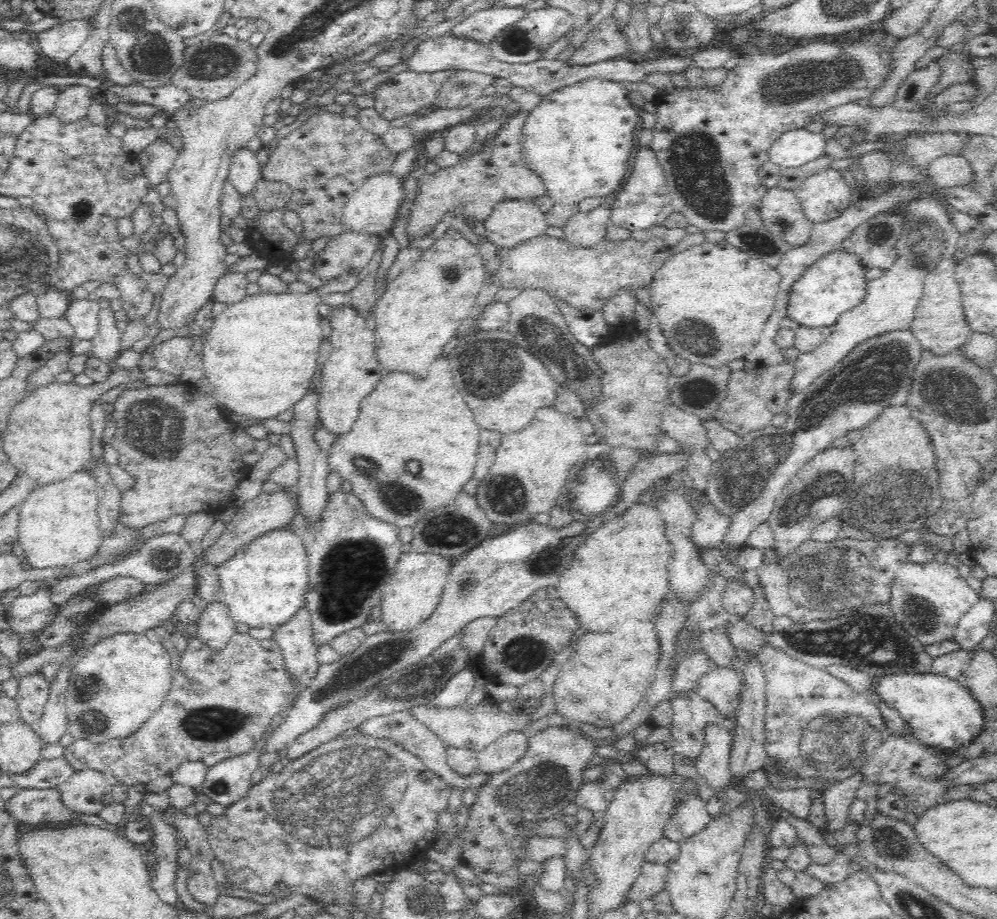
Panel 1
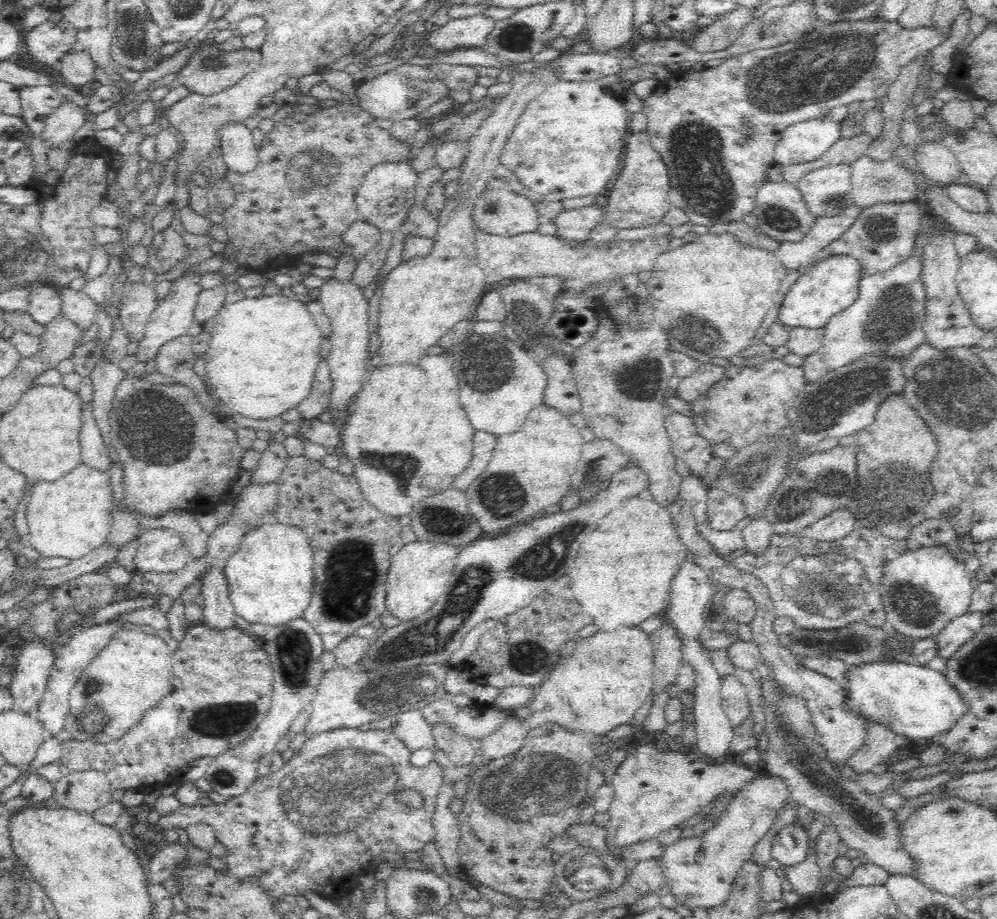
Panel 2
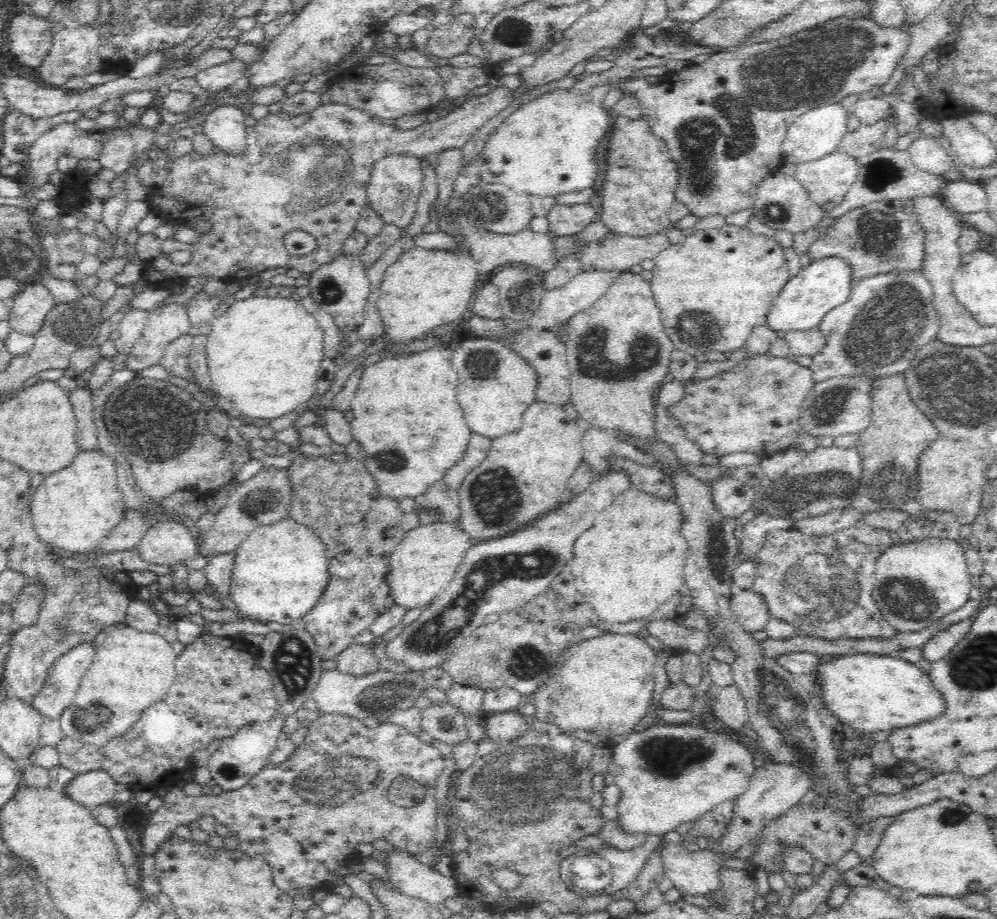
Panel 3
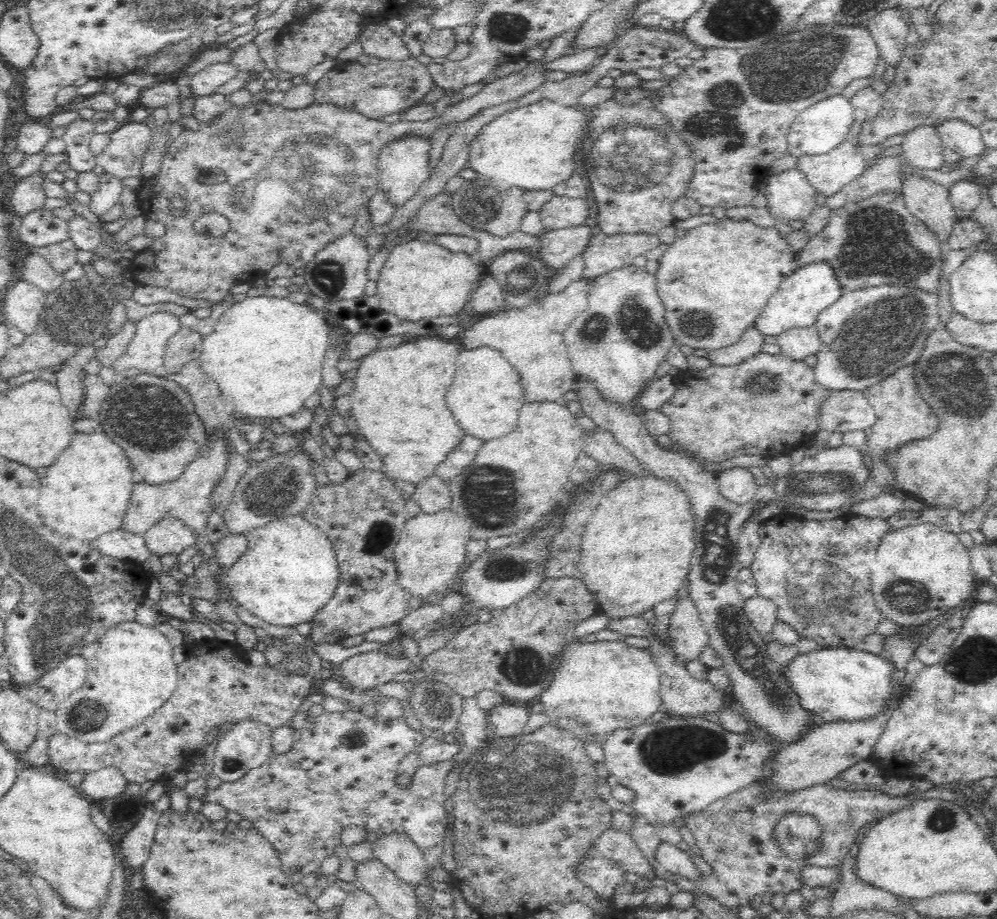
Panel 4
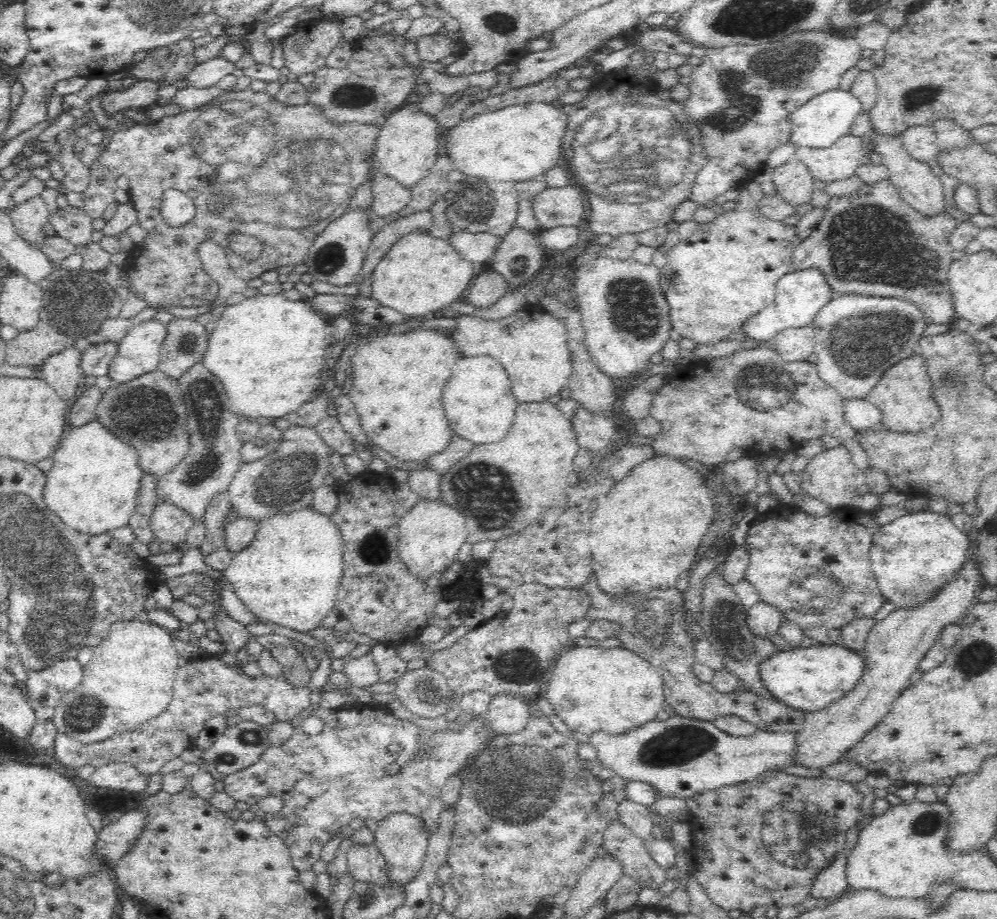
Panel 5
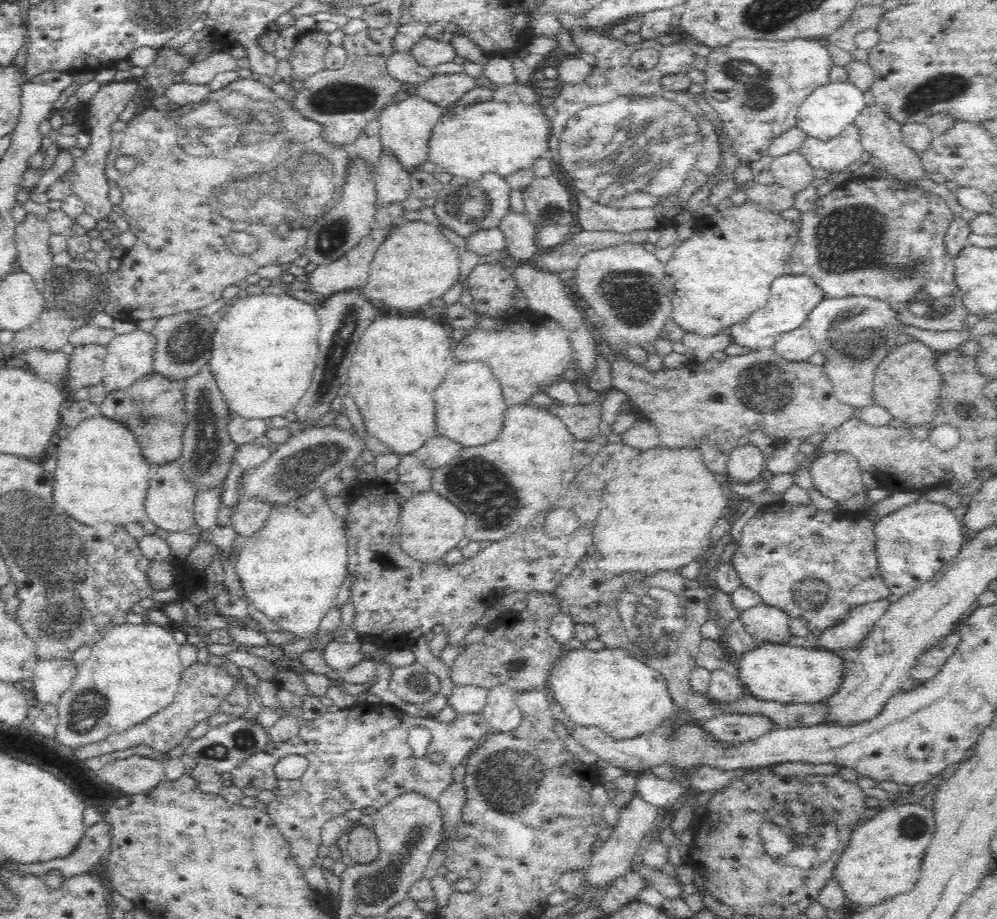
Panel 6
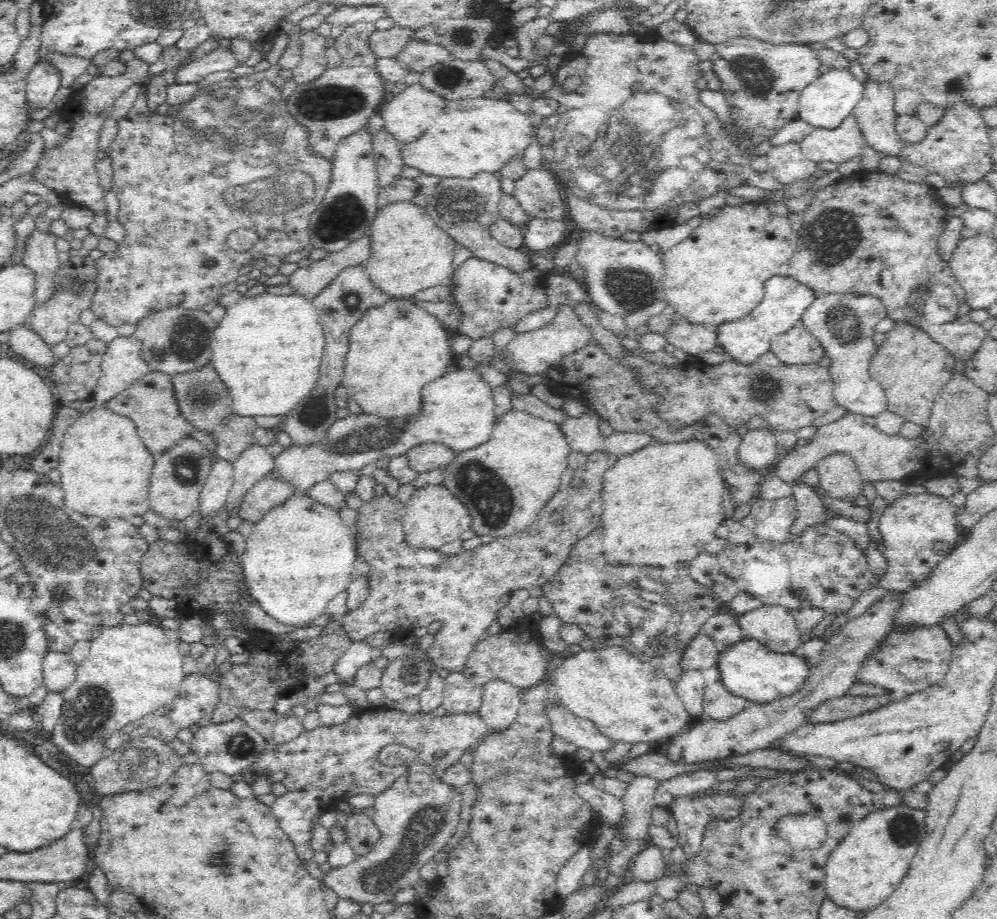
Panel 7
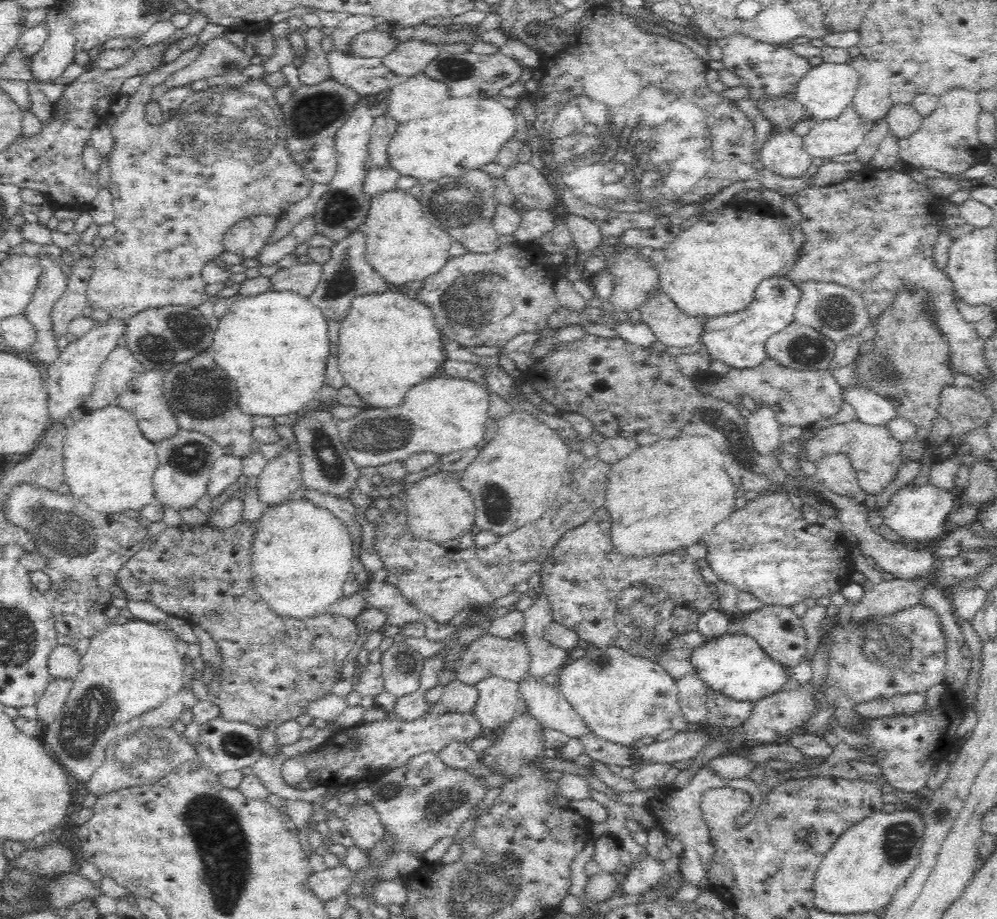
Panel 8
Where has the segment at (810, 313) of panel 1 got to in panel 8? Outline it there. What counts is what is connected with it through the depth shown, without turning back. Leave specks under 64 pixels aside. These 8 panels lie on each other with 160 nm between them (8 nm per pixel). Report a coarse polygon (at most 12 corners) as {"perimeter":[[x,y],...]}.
{"perimeter":[[762,280],[754,300],[708,317],[700,349],[730,367],[767,359],[766,342],[795,320],[802,291]]}

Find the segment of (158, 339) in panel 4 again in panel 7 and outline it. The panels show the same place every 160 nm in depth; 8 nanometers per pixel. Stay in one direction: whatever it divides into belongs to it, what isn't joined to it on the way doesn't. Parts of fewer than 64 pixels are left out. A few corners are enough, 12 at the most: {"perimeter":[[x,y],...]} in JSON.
{"perimeter":[[142,341],[108,343],[91,398],[104,406],[151,371]]}

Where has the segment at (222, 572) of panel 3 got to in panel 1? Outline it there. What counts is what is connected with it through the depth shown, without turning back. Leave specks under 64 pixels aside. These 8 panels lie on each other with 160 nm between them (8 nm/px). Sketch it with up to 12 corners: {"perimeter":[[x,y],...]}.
{"perimeter":[[222,599],[208,605],[194,637],[222,650],[236,633]]}

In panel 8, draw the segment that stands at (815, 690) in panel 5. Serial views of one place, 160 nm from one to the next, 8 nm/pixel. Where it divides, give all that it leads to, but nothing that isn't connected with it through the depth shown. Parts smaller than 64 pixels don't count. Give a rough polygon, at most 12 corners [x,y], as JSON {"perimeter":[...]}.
{"perimeter":[[756,639],[706,640],[690,661],[712,692],[756,702],[790,684]]}

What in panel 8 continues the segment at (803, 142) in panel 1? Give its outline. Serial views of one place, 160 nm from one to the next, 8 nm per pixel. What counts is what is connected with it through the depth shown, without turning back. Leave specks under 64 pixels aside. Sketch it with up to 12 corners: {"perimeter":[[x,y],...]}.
{"perimeter":[[823,63],[798,83],[796,101],[814,120],[853,105],[860,76]]}

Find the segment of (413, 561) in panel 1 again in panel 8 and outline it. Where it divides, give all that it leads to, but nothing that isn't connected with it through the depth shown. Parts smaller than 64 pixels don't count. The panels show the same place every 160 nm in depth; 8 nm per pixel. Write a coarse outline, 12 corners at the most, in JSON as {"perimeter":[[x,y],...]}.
{"perimeter":[[434,471],[402,495],[414,538],[470,533],[476,507],[460,471]]}

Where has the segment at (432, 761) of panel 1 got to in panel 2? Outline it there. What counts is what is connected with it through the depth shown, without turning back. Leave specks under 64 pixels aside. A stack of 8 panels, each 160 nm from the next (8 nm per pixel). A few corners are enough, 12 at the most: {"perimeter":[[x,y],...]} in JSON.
{"perimeter":[[421,710],[400,711],[371,722],[393,732],[411,752],[435,753],[432,725]]}

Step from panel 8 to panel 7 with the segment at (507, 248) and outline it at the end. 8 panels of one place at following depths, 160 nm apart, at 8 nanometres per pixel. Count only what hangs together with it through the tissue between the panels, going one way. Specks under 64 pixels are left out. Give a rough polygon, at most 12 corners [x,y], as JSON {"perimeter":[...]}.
{"perimeter":[[470,257],[446,299],[475,341],[549,305],[548,273]]}

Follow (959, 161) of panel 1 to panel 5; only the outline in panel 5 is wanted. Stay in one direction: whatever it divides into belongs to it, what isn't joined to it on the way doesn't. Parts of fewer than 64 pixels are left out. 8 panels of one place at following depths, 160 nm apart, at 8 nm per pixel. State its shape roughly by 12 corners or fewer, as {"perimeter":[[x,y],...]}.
{"perimeter":[[914,126],[902,133],[903,149],[918,162],[934,164],[936,132]]}

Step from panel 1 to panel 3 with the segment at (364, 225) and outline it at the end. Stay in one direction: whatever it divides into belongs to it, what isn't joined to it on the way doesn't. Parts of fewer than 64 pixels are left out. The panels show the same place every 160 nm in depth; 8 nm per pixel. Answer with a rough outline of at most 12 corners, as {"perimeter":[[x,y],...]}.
{"perimeter":[[422,158],[374,163],[367,207],[385,224],[412,222],[423,190]]}

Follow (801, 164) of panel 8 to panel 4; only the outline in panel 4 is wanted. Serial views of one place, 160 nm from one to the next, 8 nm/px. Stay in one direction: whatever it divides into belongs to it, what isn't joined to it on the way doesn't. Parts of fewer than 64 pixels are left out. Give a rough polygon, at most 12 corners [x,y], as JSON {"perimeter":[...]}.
{"perimeter":[[796,167],[762,186],[770,215],[806,220],[817,190]]}

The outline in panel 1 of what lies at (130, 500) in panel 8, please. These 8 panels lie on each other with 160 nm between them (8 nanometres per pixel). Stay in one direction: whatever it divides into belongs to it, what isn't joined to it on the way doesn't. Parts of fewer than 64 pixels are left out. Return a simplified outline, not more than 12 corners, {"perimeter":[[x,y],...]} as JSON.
{"perimeter":[[98,481],[39,485],[21,504],[19,554],[72,567],[103,542]]}

